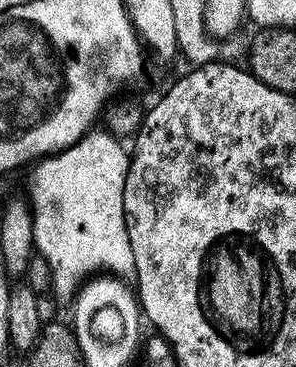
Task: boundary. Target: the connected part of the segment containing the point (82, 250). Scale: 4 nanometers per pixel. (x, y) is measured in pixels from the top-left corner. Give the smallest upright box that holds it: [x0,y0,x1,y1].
[32,129,135,304]

